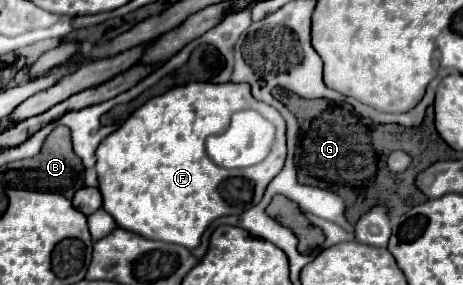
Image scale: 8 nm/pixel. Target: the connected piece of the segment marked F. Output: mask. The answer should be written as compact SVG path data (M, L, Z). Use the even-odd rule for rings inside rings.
M189 82L183 86L175 86L161 96L147 100L141 108L137 108L115 132L111 132L95 150L95 170L99 178L99 190L103 196L103 208L115 218L115 222L131 230L135 234L143 234L145 238L155 238L163 242L181 244L185 248L195 248L201 240L205 228L221 216L227 214L243 214L255 206L267 184L281 172L287 156L285 146L285 120L281 114L251 96L251 88L247 84L211 84L211 82ZM239 110L257 110L265 120L275 126L275 140L267 158L255 166L247 168L221 168L217 166L205 152L205 138L211 134L221 134L227 130L231 114Z

